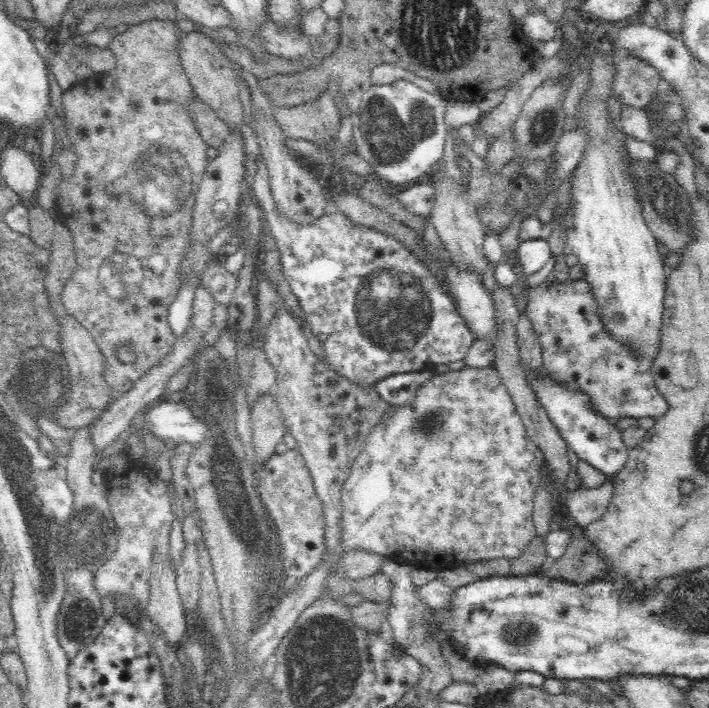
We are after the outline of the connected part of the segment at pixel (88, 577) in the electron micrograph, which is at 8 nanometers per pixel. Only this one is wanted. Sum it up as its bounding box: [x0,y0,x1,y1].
[56,566,107,661]

